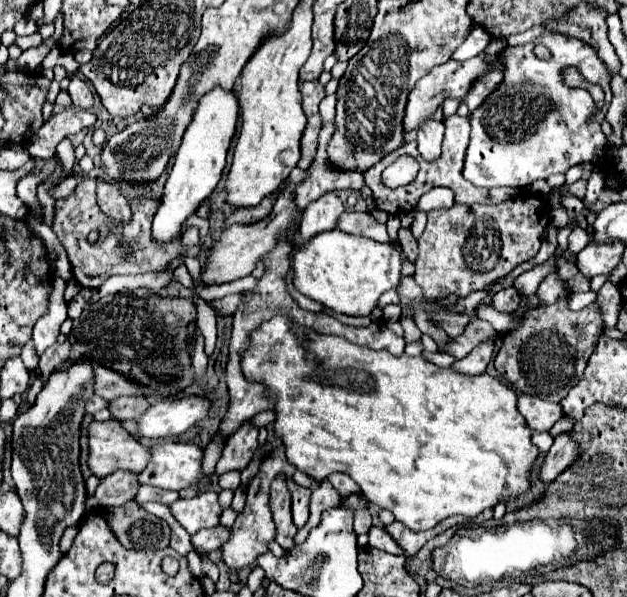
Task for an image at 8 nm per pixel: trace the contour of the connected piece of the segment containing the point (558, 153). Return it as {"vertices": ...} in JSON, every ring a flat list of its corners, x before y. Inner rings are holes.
{"vertices":[[545,31,539,39,543,39,543,45,551,51,551,57,547,61,541,61,533,55,535,43,505,47,503,51,499,51,499,59,501,59,501,65,505,69,503,81,469,115,471,143,469,143,467,155,465,155,463,175,473,185,479,185,479,187,527,187,533,181,547,179,553,173,565,173,573,165,595,163,595,161,605,157,607,137,599,129,599,121,601,123,605,121,605,113,607,113,609,103,611,103,611,87,609,87,611,75,607,71,607,65,597,57,593,47,589,47,587,43,583,43,579,39,567,37,563,33,553,33,553,31],[569,65,573,65,583,75,583,79,587,83,599,83,605,91,605,107,601,109,601,113,597,113,593,117,591,123,587,123,587,119,595,107,591,93,587,89,579,89,579,87,573,89,573,87,567,87,563,83,563,69],[521,125,539,125,539,129,537,129,537,133,533,133,533,131,529,133,529,129,525,131]]}

